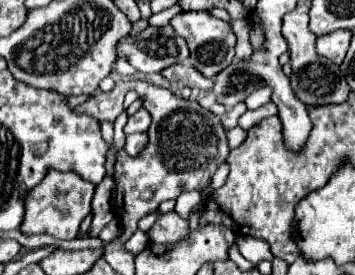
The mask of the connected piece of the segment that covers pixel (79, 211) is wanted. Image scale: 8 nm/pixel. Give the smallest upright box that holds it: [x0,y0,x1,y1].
[20,171,94,239]

